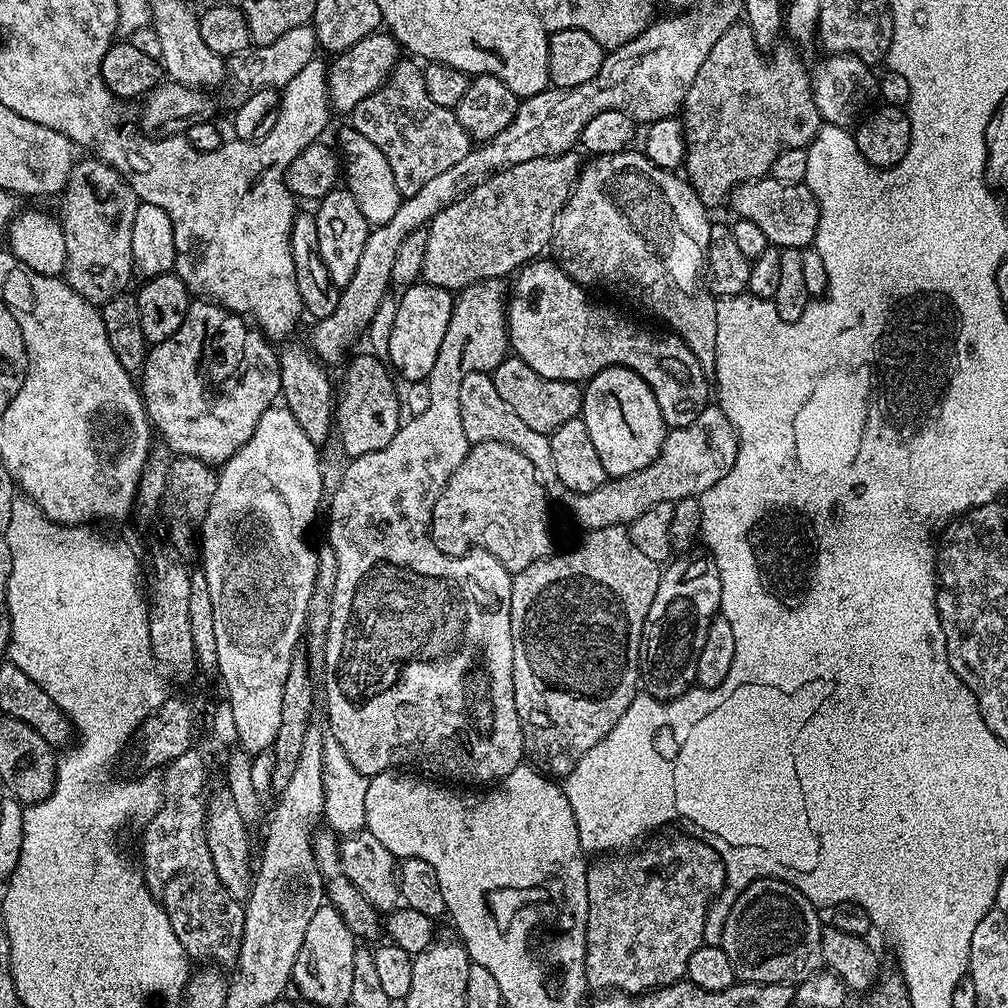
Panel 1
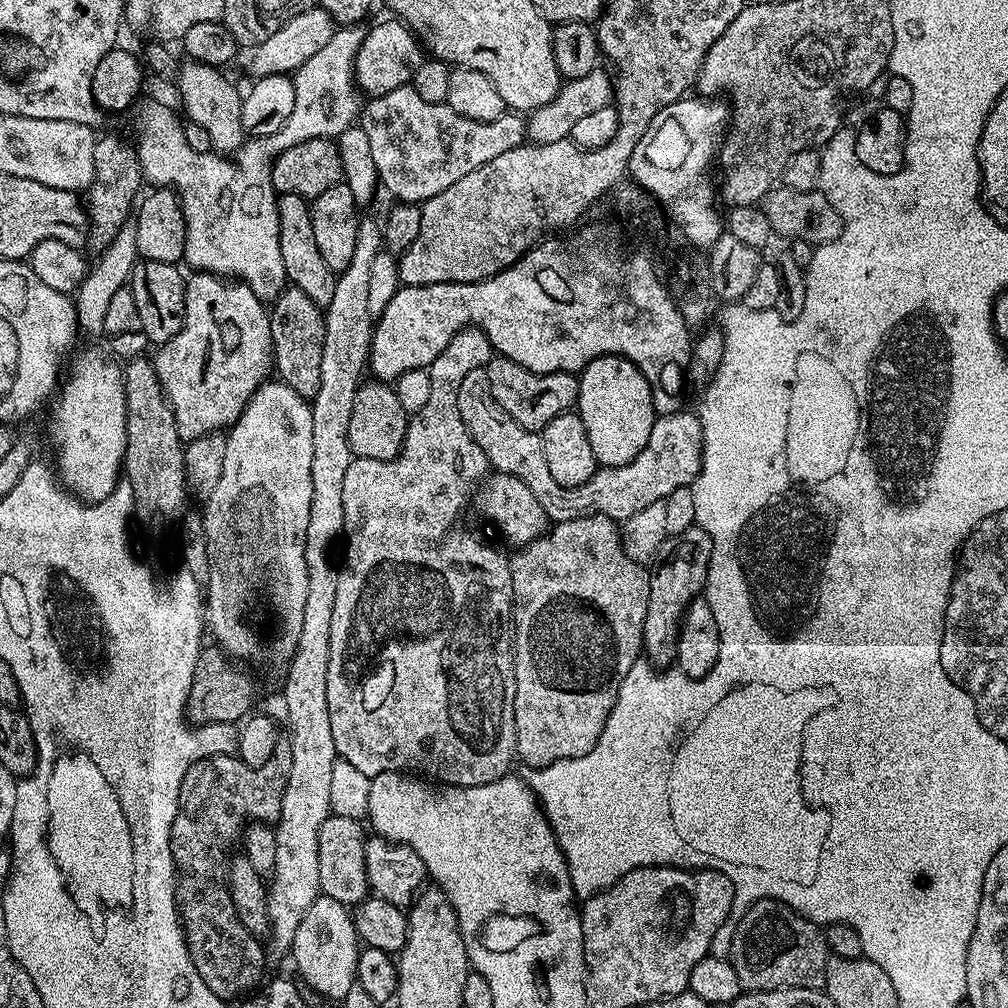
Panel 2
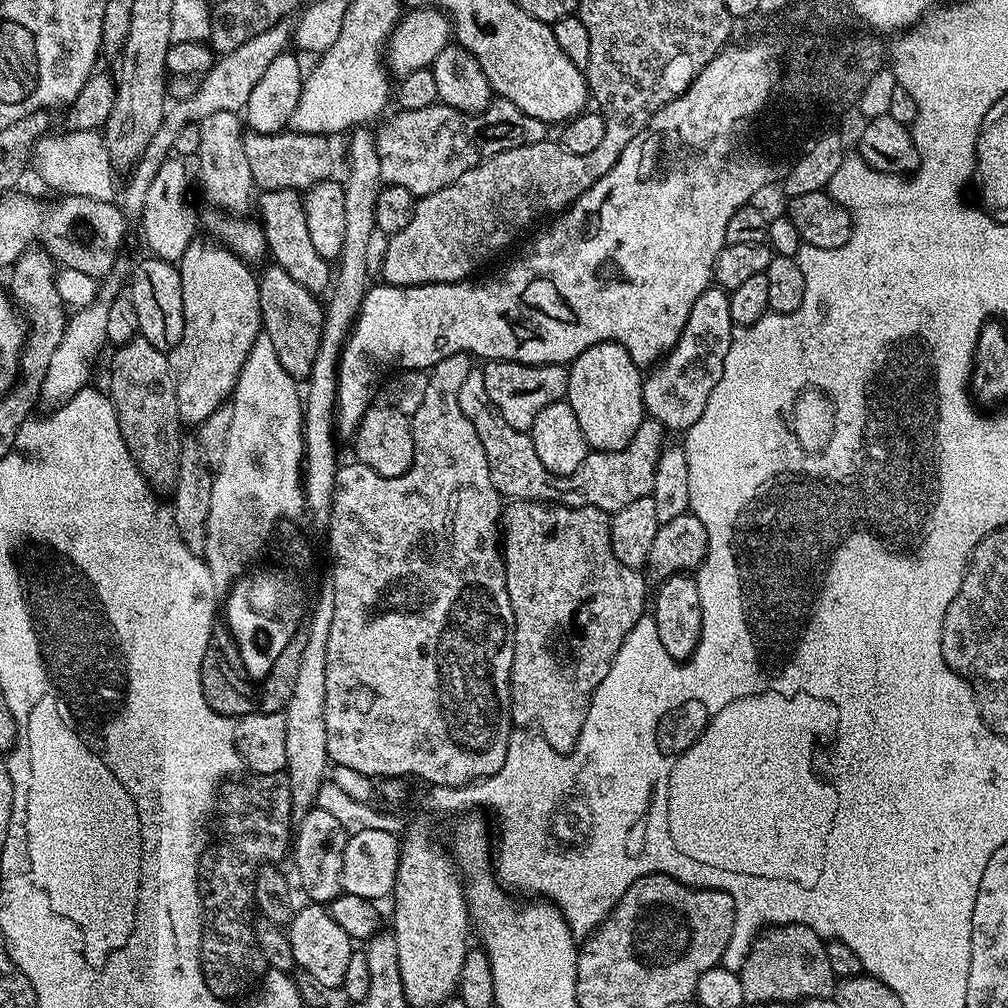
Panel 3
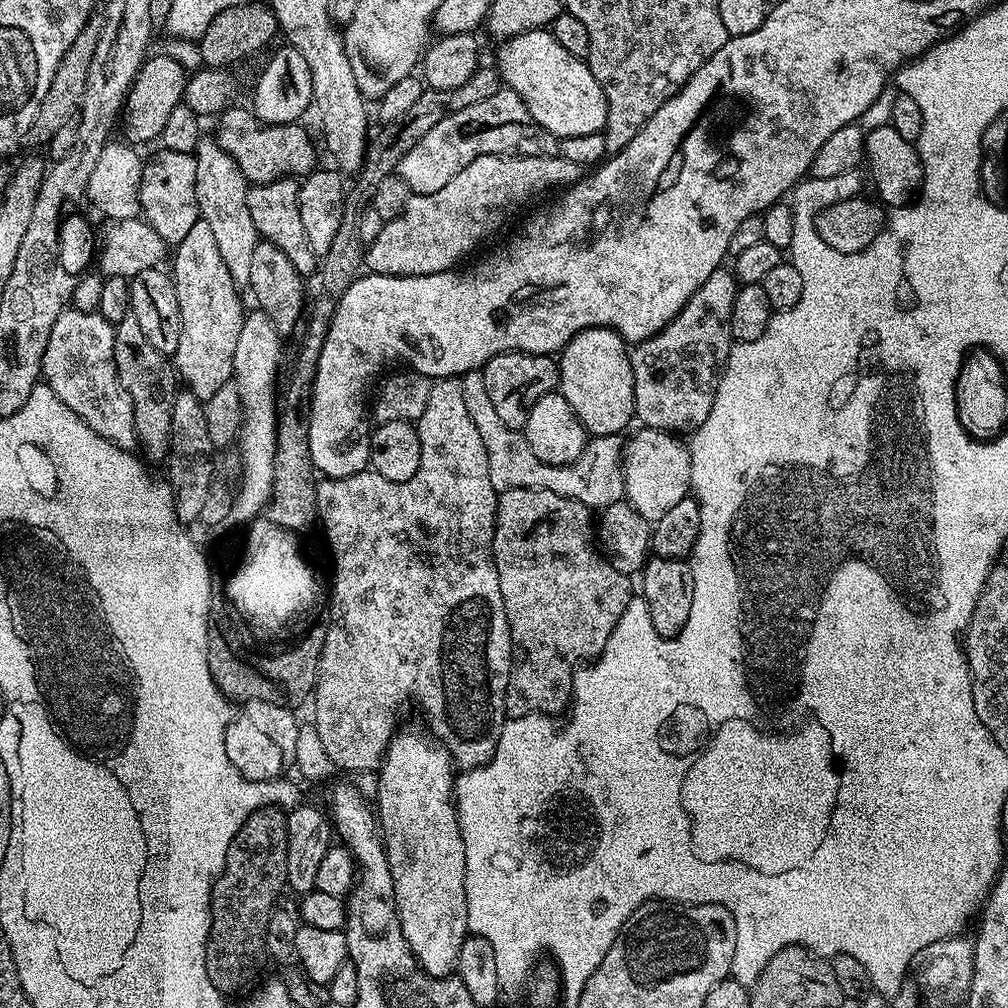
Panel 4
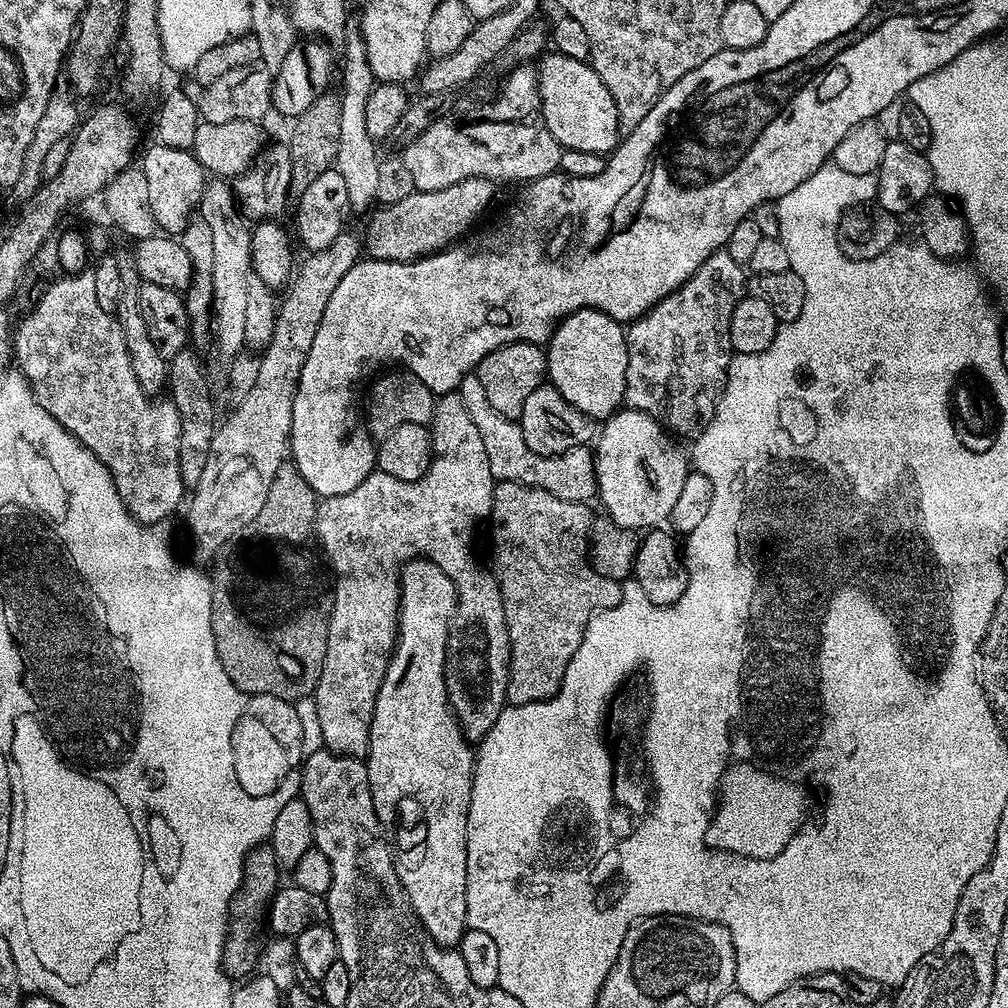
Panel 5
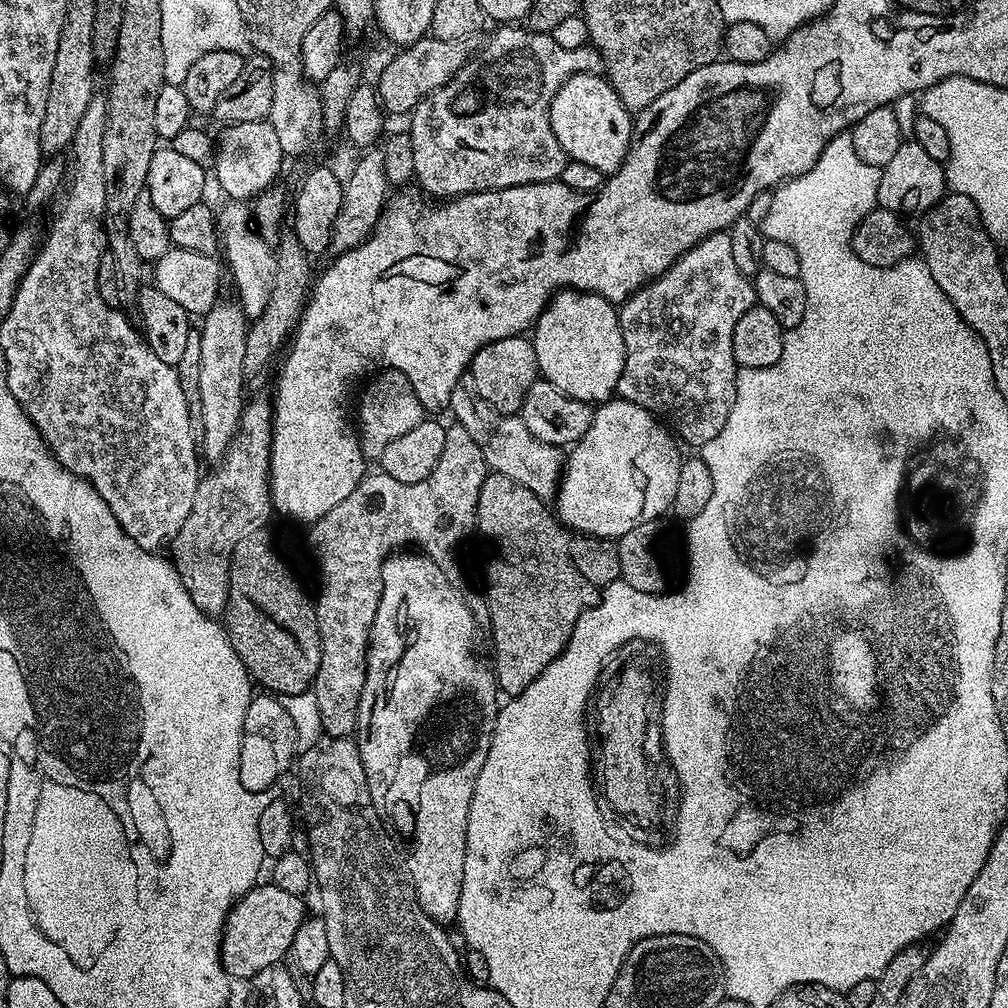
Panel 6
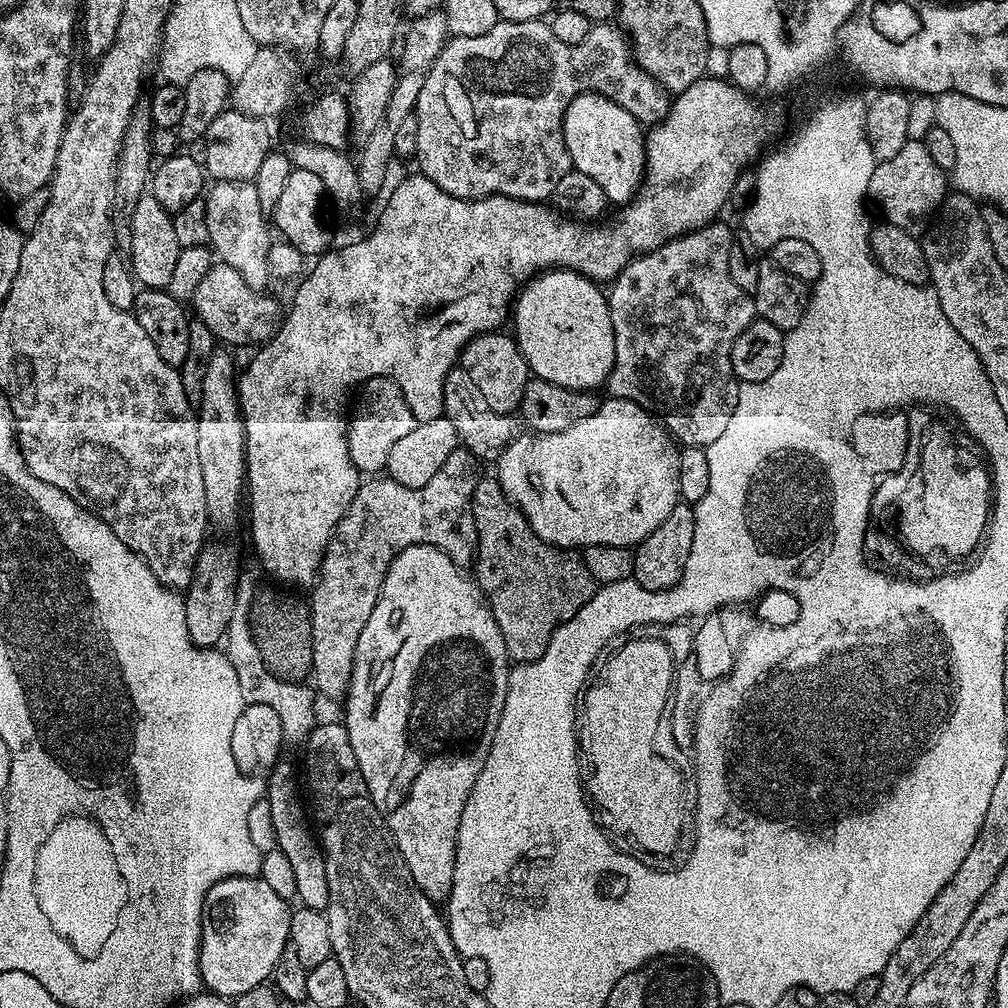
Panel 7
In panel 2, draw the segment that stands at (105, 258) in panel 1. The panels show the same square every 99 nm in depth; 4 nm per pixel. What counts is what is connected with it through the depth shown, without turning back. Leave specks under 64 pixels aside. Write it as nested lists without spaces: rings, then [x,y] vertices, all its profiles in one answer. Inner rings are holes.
[[[101,135],[94,146],[94,178],[86,189],[86,211],[93,241],[97,240],[100,246],[111,243],[123,224],[133,215],[136,191],[140,184],[142,173],[135,147],[131,143],[128,145],[120,136]]]

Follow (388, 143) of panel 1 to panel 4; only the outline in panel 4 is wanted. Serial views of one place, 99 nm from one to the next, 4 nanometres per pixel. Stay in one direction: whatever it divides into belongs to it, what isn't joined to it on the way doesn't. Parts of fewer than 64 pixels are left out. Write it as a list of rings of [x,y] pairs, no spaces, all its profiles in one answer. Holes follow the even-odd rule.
[[[501,87],[494,98],[468,106],[440,122],[400,160],[398,175],[406,182],[409,193],[421,196],[442,190],[462,166],[470,166],[479,156],[554,156],[557,137],[550,135],[530,114],[514,89]]]

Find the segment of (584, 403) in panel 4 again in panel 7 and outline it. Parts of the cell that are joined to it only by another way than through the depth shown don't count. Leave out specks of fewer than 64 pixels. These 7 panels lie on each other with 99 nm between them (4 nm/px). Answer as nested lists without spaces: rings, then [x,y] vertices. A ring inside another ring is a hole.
[[[569,268],[541,271],[519,289],[510,312],[511,331],[535,379],[579,392],[596,390],[614,366],[614,326],[601,285]]]

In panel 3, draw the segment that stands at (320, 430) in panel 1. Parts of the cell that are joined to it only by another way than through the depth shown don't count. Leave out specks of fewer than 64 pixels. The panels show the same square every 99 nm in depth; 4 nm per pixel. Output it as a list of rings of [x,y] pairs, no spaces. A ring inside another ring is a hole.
[[[275,262],[259,273],[260,289],[260,322],[263,335],[274,342],[274,350],[278,354],[278,362],[282,362],[282,370],[290,374],[297,382],[307,381],[314,370],[314,358],[318,358],[318,346],[322,342],[322,326],[324,325],[324,308],[317,297],[306,286],[298,286],[286,270],[279,268]]]

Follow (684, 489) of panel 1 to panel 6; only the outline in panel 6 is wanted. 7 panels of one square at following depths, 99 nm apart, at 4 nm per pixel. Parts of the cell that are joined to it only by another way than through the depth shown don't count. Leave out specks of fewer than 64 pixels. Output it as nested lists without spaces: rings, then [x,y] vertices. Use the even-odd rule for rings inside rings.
[[[471,374],[458,378],[448,399],[448,408],[456,415],[453,416],[455,423],[462,425],[466,434],[474,438],[478,450],[482,450],[482,458],[491,471],[506,474],[506,478],[530,490],[542,501],[555,501],[566,463],[566,452],[561,445],[538,442],[538,438],[534,438],[530,430],[526,430],[519,415],[505,414],[490,407],[478,394]]]

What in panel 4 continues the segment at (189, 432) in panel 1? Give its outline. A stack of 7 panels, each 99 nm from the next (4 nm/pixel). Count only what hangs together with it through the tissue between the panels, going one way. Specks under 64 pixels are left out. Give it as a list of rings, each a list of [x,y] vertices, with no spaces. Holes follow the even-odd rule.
[[[196,220],[194,226],[186,233],[186,238],[182,238],[180,244],[175,245],[174,252],[176,257],[172,260],[172,268],[170,267],[170,275],[174,282],[174,290],[178,294],[178,314],[180,315],[180,333],[178,334],[178,350],[174,357],[174,368],[178,373],[179,379],[182,381],[183,387],[192,395],[200,399],[201,402],[208,400],[210,394],[216,393],[223,384],[232,380],[232,363],[234,362],[234,346],[238,346],[238,330],[242,330],[242,322],[246,315],[246,307],[240,301],[238,293],[238,285],[230,278],[230,270],[226,270],[226,262],[222,262],[222,256],[218,254],[218,245],[214,242],[214,234],[210,231],[210,225],[205,220]]]

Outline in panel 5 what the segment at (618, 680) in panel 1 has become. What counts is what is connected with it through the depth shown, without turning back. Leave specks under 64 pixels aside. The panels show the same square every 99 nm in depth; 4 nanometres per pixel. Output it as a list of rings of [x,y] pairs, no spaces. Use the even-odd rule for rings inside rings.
[[[502,480],[492,489],[492,514],[490,517],[490,525],[492,524],[492,564],[490,563],[490,568],[496,577],[496,585],[500,587],[500,598],[504,607],[504,618],[508,631],[510,654],[508,655],[508,695],[506,700],[509,705],[538,704],[554,696],[560,689],[560,683],[566,674],[566,666],[570,662],[570,658],[574,658],[574,650],[578,650],[578,646],[582,642],[582,634],[586,630],[590,618],[595,616],[597,612],[612,608],[620,600],[621,585],[610,578],[602,578],[602,574],[598,574],[592,569],[585,549],[583,547],[575,548],[572,545],[572,536],[588,538],[592,535],[594,513],[588,507],[587,503],[579,500],[563,500],[546,490],[531,488],[518,482]]]

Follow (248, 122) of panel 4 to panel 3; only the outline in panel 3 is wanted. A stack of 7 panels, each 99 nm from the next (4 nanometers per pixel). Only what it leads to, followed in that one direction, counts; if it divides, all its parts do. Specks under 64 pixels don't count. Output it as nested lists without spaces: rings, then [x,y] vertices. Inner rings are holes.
[[[285,130],[275,135],[262,135],[247,131],[244,135],[246,162],[249,163],[253,183],[261,190],[294,189],[305,192],[318,182],[331,179],[334,170],[334,154],[329,137],[302,134]]]

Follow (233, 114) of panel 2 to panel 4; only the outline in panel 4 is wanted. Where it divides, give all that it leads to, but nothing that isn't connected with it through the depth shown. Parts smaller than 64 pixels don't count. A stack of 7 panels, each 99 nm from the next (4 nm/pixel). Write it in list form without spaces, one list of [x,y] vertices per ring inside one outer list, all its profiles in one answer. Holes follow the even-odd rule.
[[[201,135],[194,155],[200,219],[210,225],[214,242],[218,245],[218,254],[222,256],[222,262],[226,262],[226,270],[230,270],[232,281],[238,286],[247,285],[250,278],[250,261],[254,246],[258,242],[254,218],[250,218],[250,210],[246,206],[246,194],[250,184],[244,179],[242,170],[235,164],[230,153],[211,135]]]

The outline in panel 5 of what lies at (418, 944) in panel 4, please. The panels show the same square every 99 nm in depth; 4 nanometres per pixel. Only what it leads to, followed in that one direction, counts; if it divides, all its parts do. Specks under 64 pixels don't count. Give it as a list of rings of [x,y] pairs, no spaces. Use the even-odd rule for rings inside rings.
[[[417,558],[409,560],[400,570],[400,611],[396,618],[396,646],[392,655],[388,657],[388,668],[382,678],[382,686],[374,702],[374,714],[370,722],[370,738],[368,739],[368,781],[370,794],[374,798],[374,810],[378,814],[378,822],[384,831],[384,837],[389,842],[392,850],[394,870],[398,874],[398,882],[402,882],[404,892],[408,895],[410,906],[414,914],[420,919],[430,938],[441,948],[455,949],[468,928],[468,915],[466,914],[466,822],[470,810],[470,794],[472,793],[472,765],[474,763],[474,748],[469,740],[464,737],[452,708],[448,705],[448,691],[444,682],[444,659],[448,649],[448,626],[456,610],[456,587],[450,582],[447,574],[437,566],[433,560]]]

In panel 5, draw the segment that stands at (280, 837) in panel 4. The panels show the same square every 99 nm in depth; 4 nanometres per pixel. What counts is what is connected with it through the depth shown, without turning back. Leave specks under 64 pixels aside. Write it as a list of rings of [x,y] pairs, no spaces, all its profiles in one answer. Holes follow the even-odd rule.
[[[255,847],[244,859],[244,880],[228,906],[228,935],[224,938],[224,953],[220,963],[229,978],[247,977],[253,971],[251,968],[257,967],[262,947],[260,924],[262,928],[268,906],[272,903],[272,897],[276,895],[278,885],[281,883],[280,875],[282,875],[282,869],[276,863],[276,856],[271,847]]]

